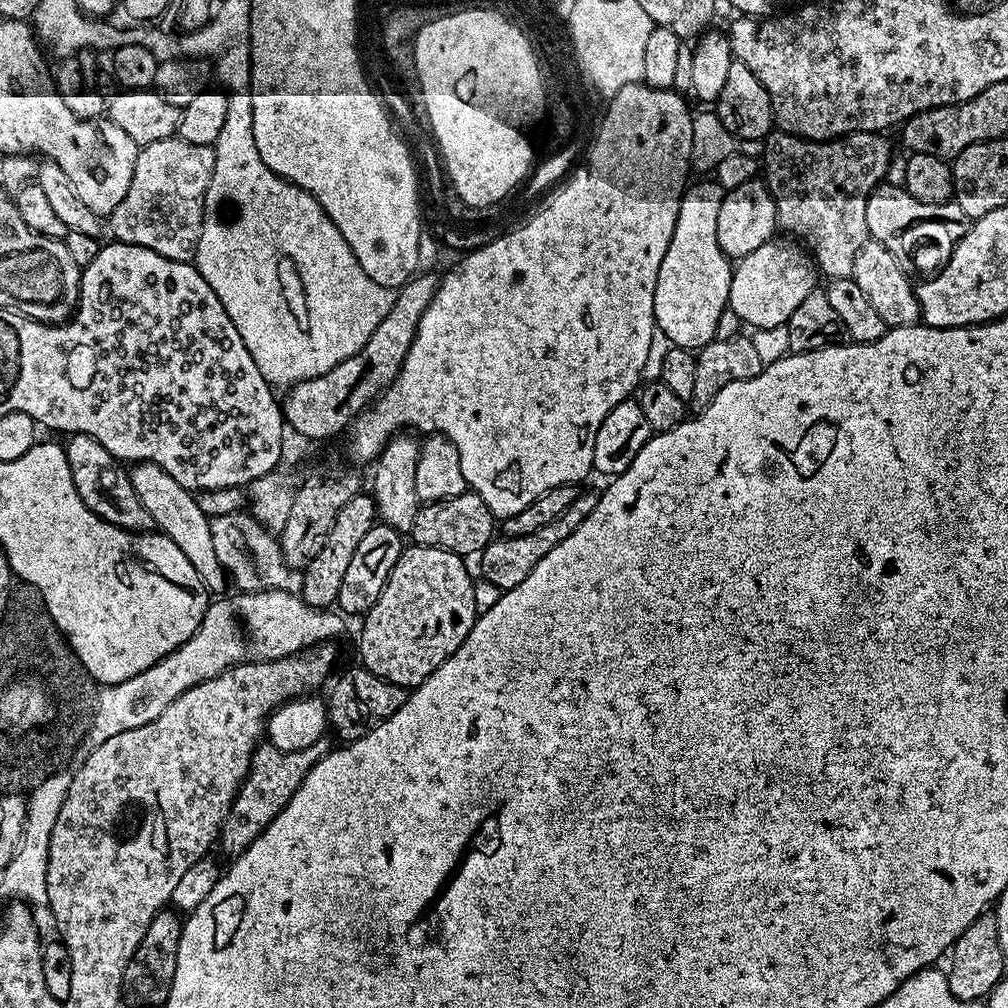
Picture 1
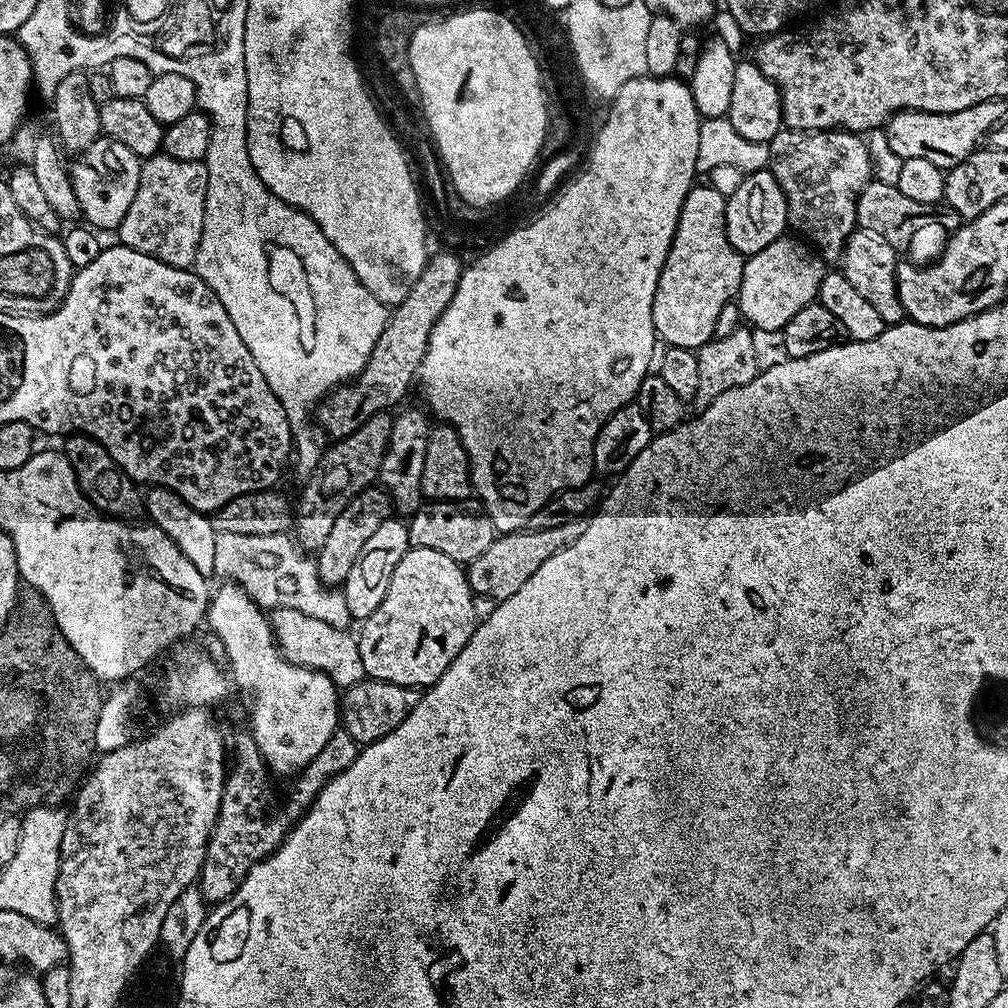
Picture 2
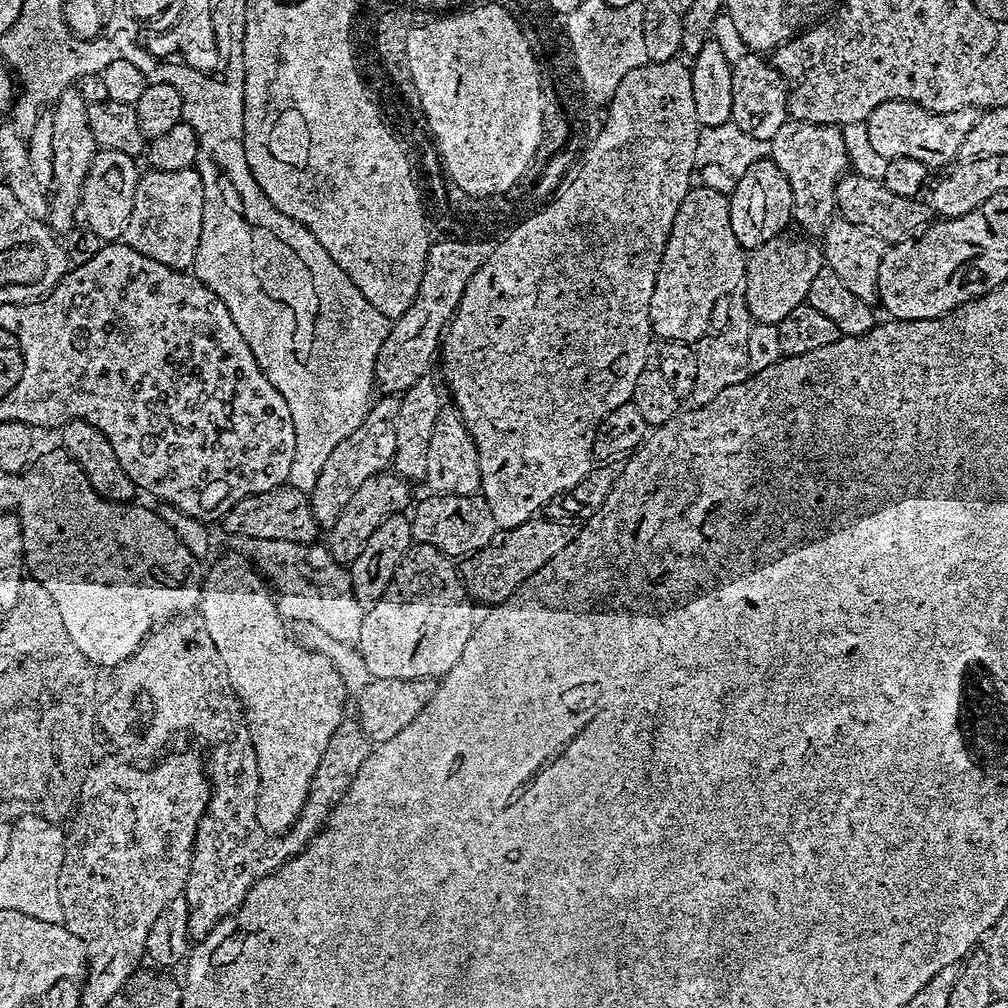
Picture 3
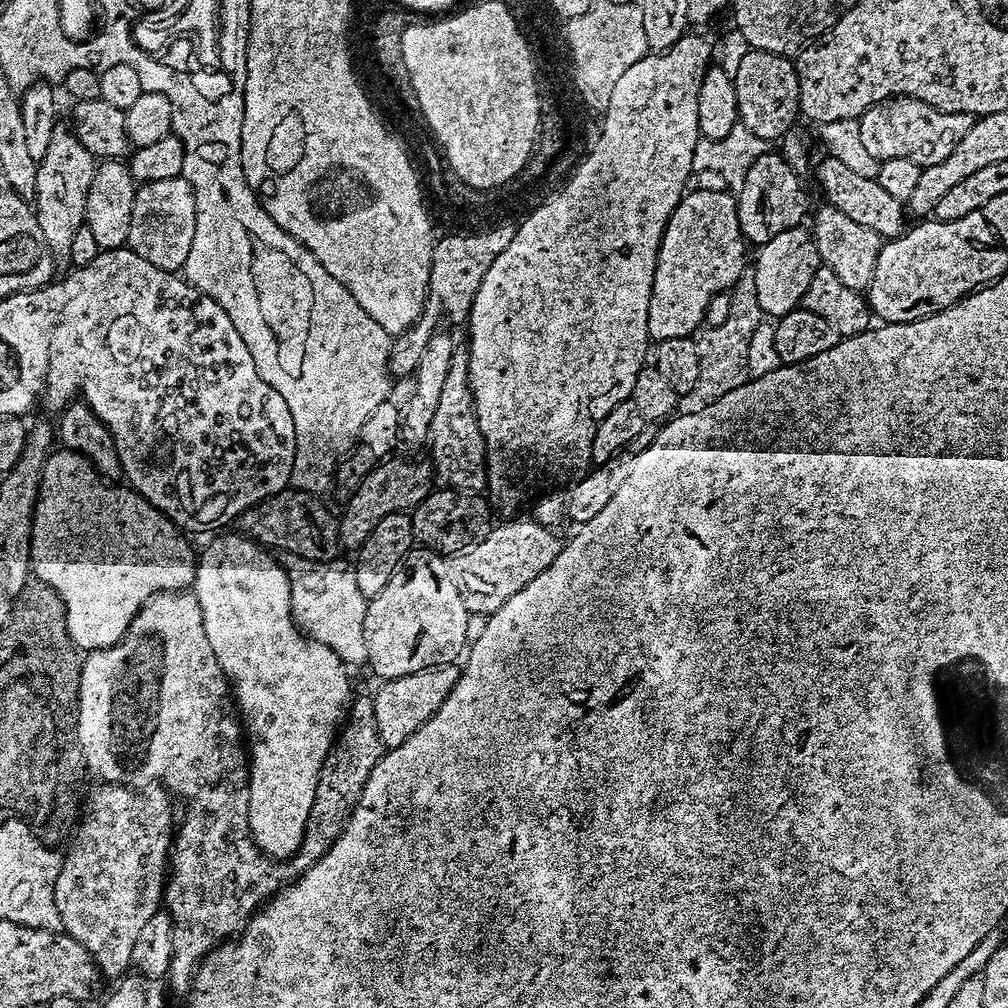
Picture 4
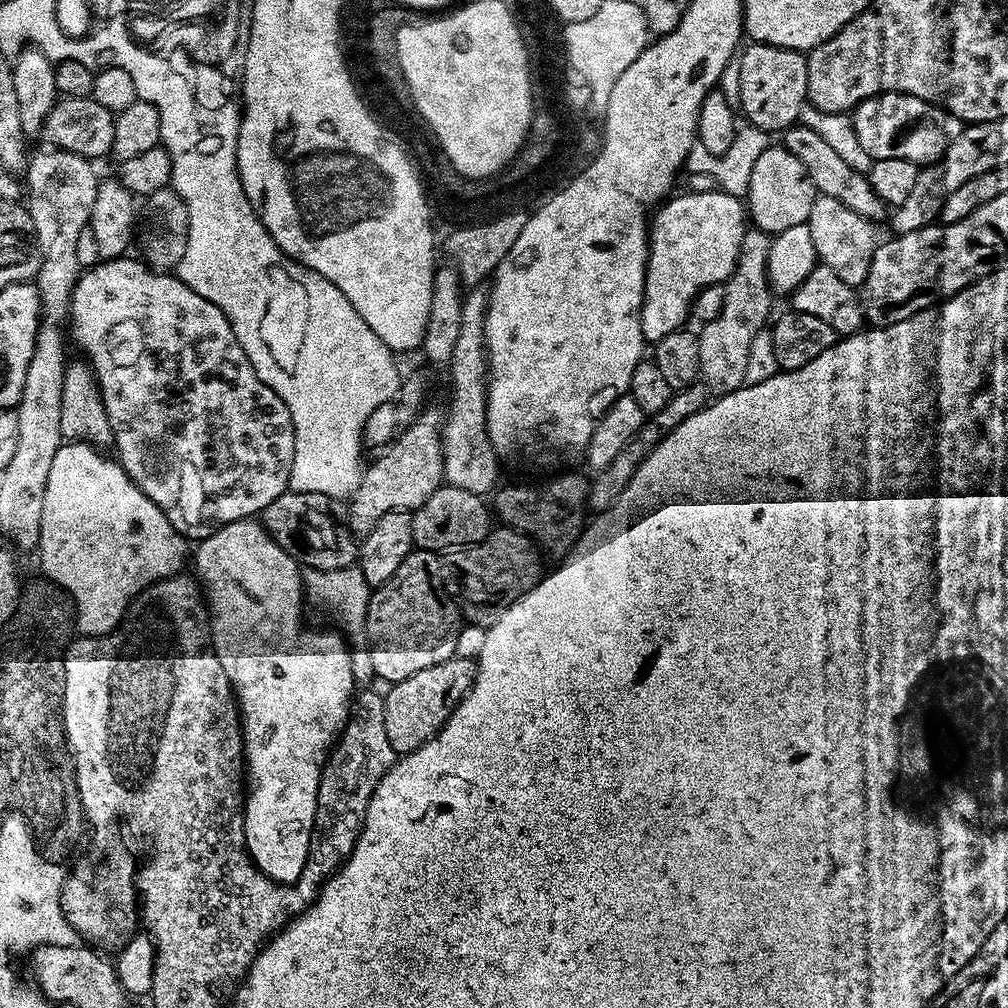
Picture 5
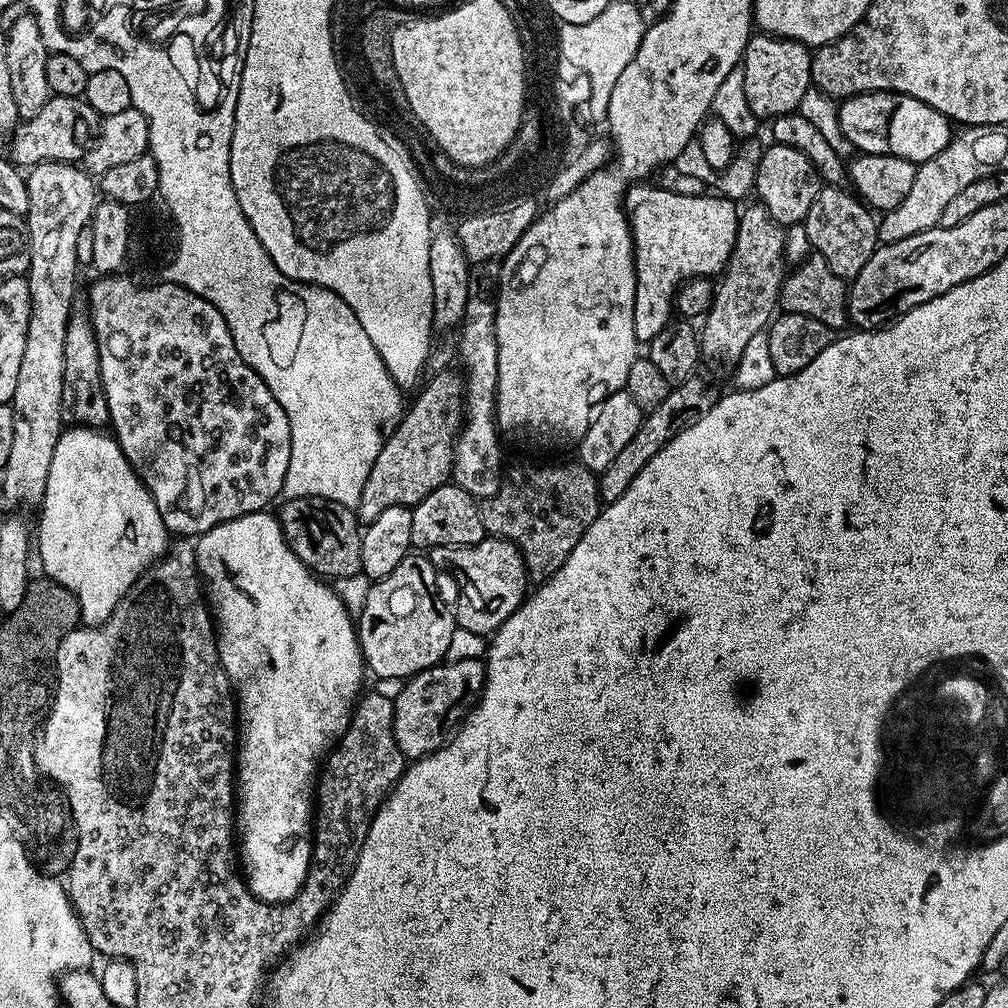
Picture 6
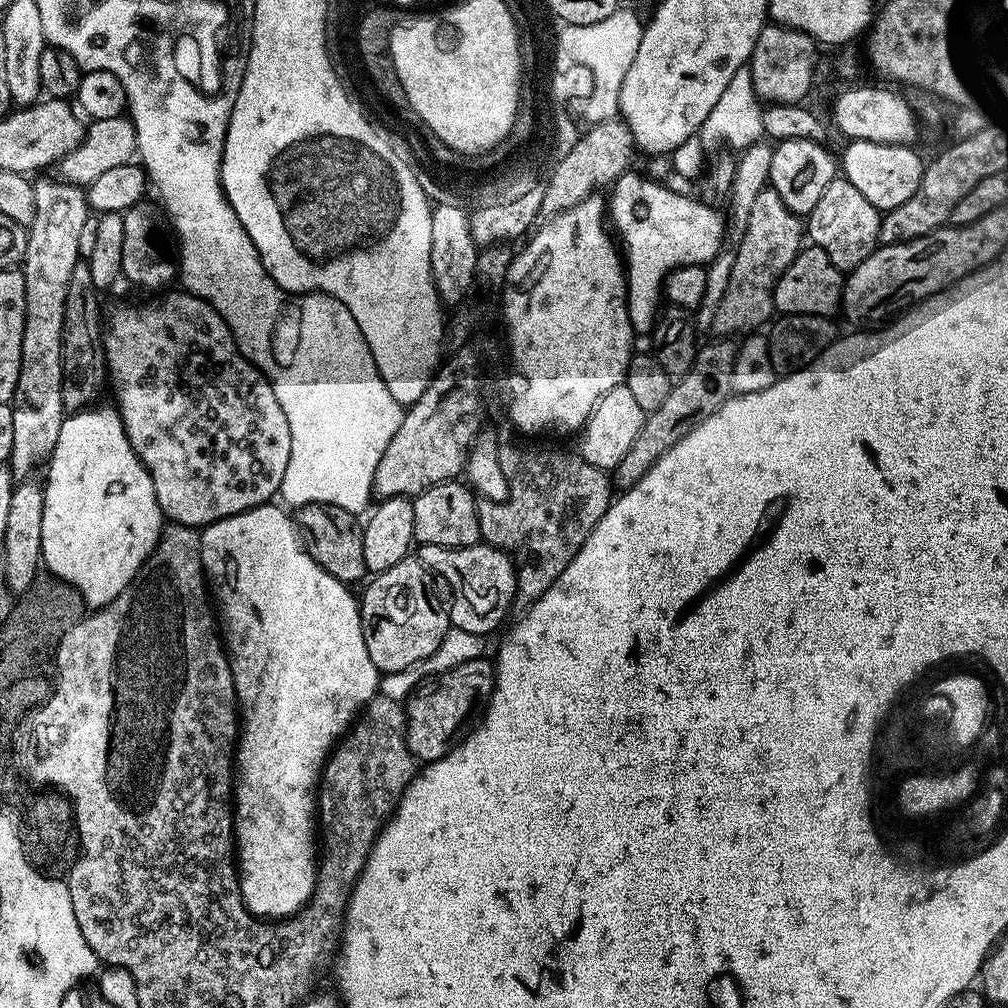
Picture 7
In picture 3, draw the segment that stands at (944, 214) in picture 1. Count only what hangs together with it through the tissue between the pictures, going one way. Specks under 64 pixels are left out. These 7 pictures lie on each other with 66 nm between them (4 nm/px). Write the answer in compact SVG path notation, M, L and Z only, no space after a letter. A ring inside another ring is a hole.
M845 175L836 191L836 204L843 219L854 222L854 226L862 226L878 234L878 238L882 238L888 246L913 239L929 227L930 208L925 201L923 204L923 199L894 194L894 190L886 187L883 179L852 175Z

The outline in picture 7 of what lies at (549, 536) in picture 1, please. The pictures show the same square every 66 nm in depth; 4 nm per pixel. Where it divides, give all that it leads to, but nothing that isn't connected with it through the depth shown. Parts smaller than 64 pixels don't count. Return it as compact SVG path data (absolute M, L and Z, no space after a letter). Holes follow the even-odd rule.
M481 542L465 548L421 544L418 558L441 581L444 579L456 595L456 601L448 608L451 627L487 637L488 632L494 631L503 622L508 607L516 600L516 565L505 552L493 548L491 544Z

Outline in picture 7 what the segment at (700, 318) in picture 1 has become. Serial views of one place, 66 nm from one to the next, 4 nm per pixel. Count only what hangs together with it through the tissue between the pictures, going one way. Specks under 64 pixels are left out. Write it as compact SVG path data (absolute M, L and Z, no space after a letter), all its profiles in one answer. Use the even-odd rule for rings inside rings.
M629 170L621 174L619 178L616 179L615 184L611 185L610 193L612 192L612 197L609 195L606 200L606 212L610 217L611 227L614 229L616 227L615 235L619 237L622 241L622 259L624 261L624 267L626 269L626 275L628 278L628 313L630 314L630 326L632 327L633 333L640 334L640 332L644 332L644 334L651 333L652 329L656 327L656 321L658 319L658 313L662 308L662 293L664 291L664 281L667 276L671 274L676 268L680 267L694 267L696 265L707 265L711 260L722 250L722 244L720 244L720 239L723 238L724 232L726 236L726 220L719 216L718 213L715 212L714 209L711 208L708 204L703 204L700 200L692 200L693 197L691 195L683 196L682 194L678 194L674 190L670 190L667 188L667 185L659 182L657 180L647 180L644 176L639 176L636 173L636 170Z

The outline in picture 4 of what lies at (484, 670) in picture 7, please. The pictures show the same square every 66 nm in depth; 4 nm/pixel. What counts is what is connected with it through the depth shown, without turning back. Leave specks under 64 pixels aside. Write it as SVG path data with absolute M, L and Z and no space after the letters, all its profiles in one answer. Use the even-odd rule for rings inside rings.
M455 663L441 664L435 668L423 668L421 672L384 680L381 688L372 696L372 713L380 743L385 749L397 748L419 724L424 723L435 712L440 701L456 685L460 668Z

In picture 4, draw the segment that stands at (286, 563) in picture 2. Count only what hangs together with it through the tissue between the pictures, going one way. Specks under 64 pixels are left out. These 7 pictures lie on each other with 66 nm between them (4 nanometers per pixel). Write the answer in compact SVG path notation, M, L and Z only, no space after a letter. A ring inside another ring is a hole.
M289 559L288 585L291 588L292 621L301 633L309 639L330 646L345 664L354 669L368 663L364 640L364 620L367 597L358 590L355 573L338 568L336 564L302 559Z

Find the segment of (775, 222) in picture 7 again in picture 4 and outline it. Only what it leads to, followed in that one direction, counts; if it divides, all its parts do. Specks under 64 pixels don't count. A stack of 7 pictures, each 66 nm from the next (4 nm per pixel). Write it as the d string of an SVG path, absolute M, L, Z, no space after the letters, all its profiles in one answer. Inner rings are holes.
M745 274L736 279L730 289L729 300L730 312L726 322L713 328L705 327L695 337L698 346L698 382L694 382L694 390L690 395L679 401L680 412L697 412L707 404L713 404L718 398L730 394L730 390L738 390L738 386L742 386L750 378L746 366L750 337L762 323L762 311L752 274Z

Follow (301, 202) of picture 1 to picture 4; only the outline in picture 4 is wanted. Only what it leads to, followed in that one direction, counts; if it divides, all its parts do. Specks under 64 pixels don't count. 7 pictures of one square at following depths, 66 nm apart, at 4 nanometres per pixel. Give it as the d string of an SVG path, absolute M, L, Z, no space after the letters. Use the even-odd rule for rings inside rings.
M147 52L140 56L138 78L142 78L145 92L157 92L170 98L172 132L184 147L184 177L188 179L194 190L194 202L196 203L194 246L190 246L190 258L186 258L182 275L199 292L214 298L214 302L218 302L218 306L222 306L222 310L226 310L230 322L234 322L234 330L238 330L238 338L242 338L242 342L246 342L246 350L250 350L250 358L254 358L254 366L258 370L258 374L267 384L274 386L274 390L278 390L278 394L282 394L286 406L290 406L290 418L294 418L294 434L296 435L296 457L292 463L291 483L301 490L316 490L319 484L327 482L328 471L331 470L332 463L336 464L341 459L340 451L345 447L344 452L357 439L360 427L370 418L371 411L383 400L389 399L388 350L390 334L386 330L382 330L382 326L378 326L378 322L374 322L374 318L370 318L370 314L366 314L366 310L362 310L362 306L358 306L354 294L350 294L350 290L346 290L346 286L342 286L342 282L338 282L338 278L334 278L334 274L330 274L330 270L326 270L326 266L322 266L322 262L318 262L318 258L314 258L314 254L310 250L306 250L306 246L302 242L298 242L290 234L286 234L286 230L282 230L282 226L278 226L278 222L274 222L274 218L270 218L270 214L266 214L266 210L256 199L256 191L248 185L244 177L242 154L240 153L242 122L244 121L244 89L229 83L228 98L224 98L220 102L220 106L210 106L200 94L192 91L191 82L185 80L180 72L168 72L168 68L156 68L156 56Z

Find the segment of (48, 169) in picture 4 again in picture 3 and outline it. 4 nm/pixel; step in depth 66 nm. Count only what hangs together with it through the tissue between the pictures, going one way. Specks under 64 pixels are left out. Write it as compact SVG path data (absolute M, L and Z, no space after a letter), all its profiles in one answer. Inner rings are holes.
M76 87L65 90L54 102L55 108L56 112L51 113L54 122L54 178L50 185L46 223L53 233L63 234L69 232L72 225L77 223L78 213L81 211L82 186L86 182L90 162L94 162L96 157L98 145L94 134L90 134L88 105L84 103L82 94Z

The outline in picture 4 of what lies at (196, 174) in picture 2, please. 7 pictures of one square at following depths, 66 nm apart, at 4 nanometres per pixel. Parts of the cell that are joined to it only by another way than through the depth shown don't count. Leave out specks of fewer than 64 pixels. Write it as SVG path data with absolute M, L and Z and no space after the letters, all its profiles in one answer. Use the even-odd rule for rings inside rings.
M184 175L178 178L165 178L158 182L146 182L139 185L134 194L134 210L130 210L127 247L134 254L138 254L138 258L146 258L150 266L179 273L186 258L190 258L190 246L194 246L195 225L194 190Z

